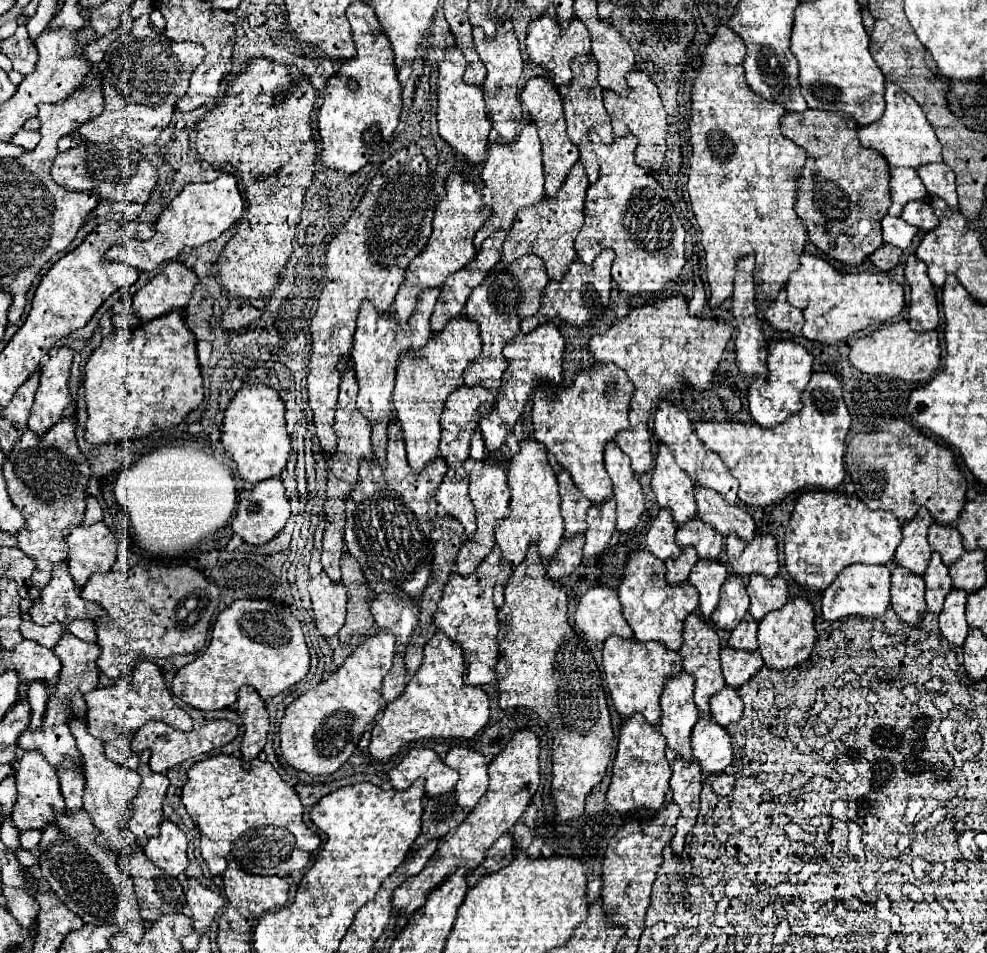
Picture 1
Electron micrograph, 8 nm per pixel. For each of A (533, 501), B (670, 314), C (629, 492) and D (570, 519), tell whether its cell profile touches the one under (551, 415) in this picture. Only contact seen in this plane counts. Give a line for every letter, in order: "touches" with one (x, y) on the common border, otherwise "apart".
A: touches (543, 444)
B: touches (633, 391)
C: touches (605, 468)
D: touches (577, 486)

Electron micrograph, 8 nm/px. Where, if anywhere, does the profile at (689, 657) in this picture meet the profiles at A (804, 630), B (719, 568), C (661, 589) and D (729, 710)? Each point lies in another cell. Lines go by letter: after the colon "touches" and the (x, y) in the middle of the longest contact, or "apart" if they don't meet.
A: apart
B: touches (701, 615)
C: touches (682, 628)
D: touches (709, 700)

